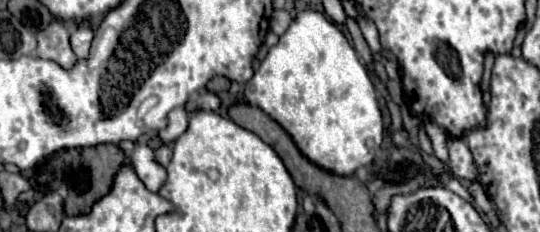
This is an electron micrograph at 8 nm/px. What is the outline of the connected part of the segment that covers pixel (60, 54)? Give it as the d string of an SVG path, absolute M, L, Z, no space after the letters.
M52 18L52 22L36 34L38 48L36 54L44 60L52 60L60 64L64 70L70 70L76 64L76 56L70 48L70 32L66 24L58 18Z

